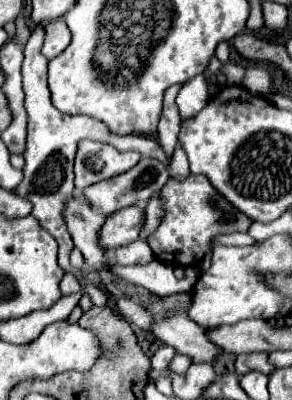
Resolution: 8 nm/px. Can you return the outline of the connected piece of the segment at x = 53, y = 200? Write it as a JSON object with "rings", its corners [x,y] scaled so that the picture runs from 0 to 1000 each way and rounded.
{"rings":[[[127,63],[106,83],[99,108],[86,113],[86,153],[79,153],[79,228],[86,228],[86,273],[99,288],[99,318],[92,318],[92,373],[86,373],[86,418],[79,418],[79,453],[58,468],[58,483],[113,508],[113,538],[134,548],[140,568],[161,573],[188,603],[202,608],[202,663],[223,683],[250,683],[271,703],[284,703],[291,678],[250,668],[236,658],[236,628],[250,623],[250,603],[229,583],[223,553],[216,553],[216,508],[257,483],[250,468],[250,398],[264,378],[264,358],[277,348],[325,348],[325,353],[366,353],[408,378],[469,378],[490,393],[545,398],[551,408],[579,413],[586,398],[565,388],[551,363],[531,348],[510,348],[497,338],[401,338],[380,333],[346,303],[312,298],[298,288],[229,288],[209,283],[175,258],[175,233],[161,218],[161,148],[140,138],[147,113],[147,68]]]}

